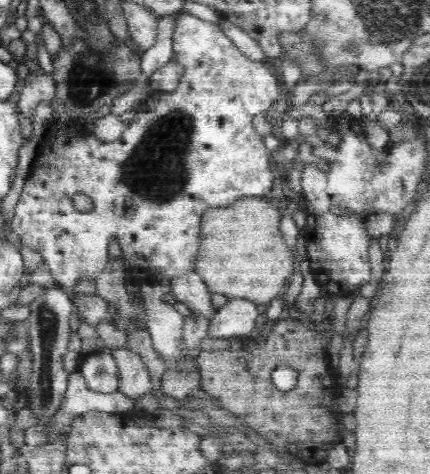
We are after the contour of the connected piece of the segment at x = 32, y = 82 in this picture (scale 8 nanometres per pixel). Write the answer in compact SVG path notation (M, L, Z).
M42 68L36 72L29 71L29 76L24 80L24 87L22 87L19 94L18 109L23 115L32 119L38 103L42 103L42 101L50 102L55 97L54 80Z

